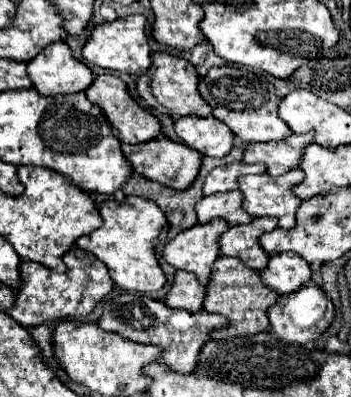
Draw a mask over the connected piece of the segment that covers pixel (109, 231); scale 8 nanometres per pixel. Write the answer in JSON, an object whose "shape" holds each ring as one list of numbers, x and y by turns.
{"shape":[[129,195,123,201,109,199,99,205,103,225,93,233,87,233,75,241,79,249,89,251,109,269,113,283,127,291,155,291,165,285,165,275,155,259,155,243,159,231,167,229,167,219,163,211,147,199]]}

